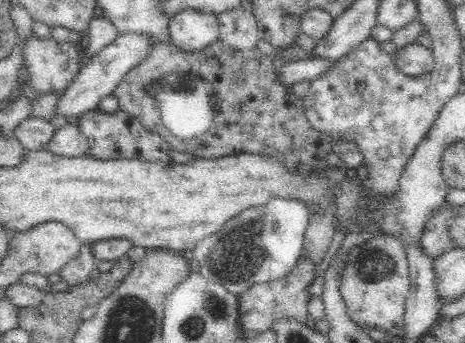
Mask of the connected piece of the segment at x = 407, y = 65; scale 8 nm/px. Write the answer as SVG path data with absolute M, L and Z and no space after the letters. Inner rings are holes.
M418 43L405 45L397 49L398 52L396 57L393 56L393 61L406 75L413 77L427 76L429 72L435 69L433 50Z

